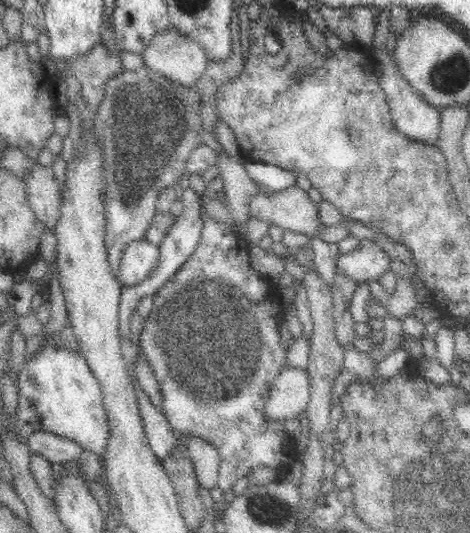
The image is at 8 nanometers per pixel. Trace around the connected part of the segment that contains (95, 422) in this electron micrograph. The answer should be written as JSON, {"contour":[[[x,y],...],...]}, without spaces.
{"contour":[[[43,342],[43,347],[33,353],[19,378],[19,417],[17,432],[27,441],[32,431],[54,433],[71,439],[96,453],[102,459],[107,441],[107,424],[102,406],[102,395],[95,376],[90,373],[86,359],[65,345]]]}

